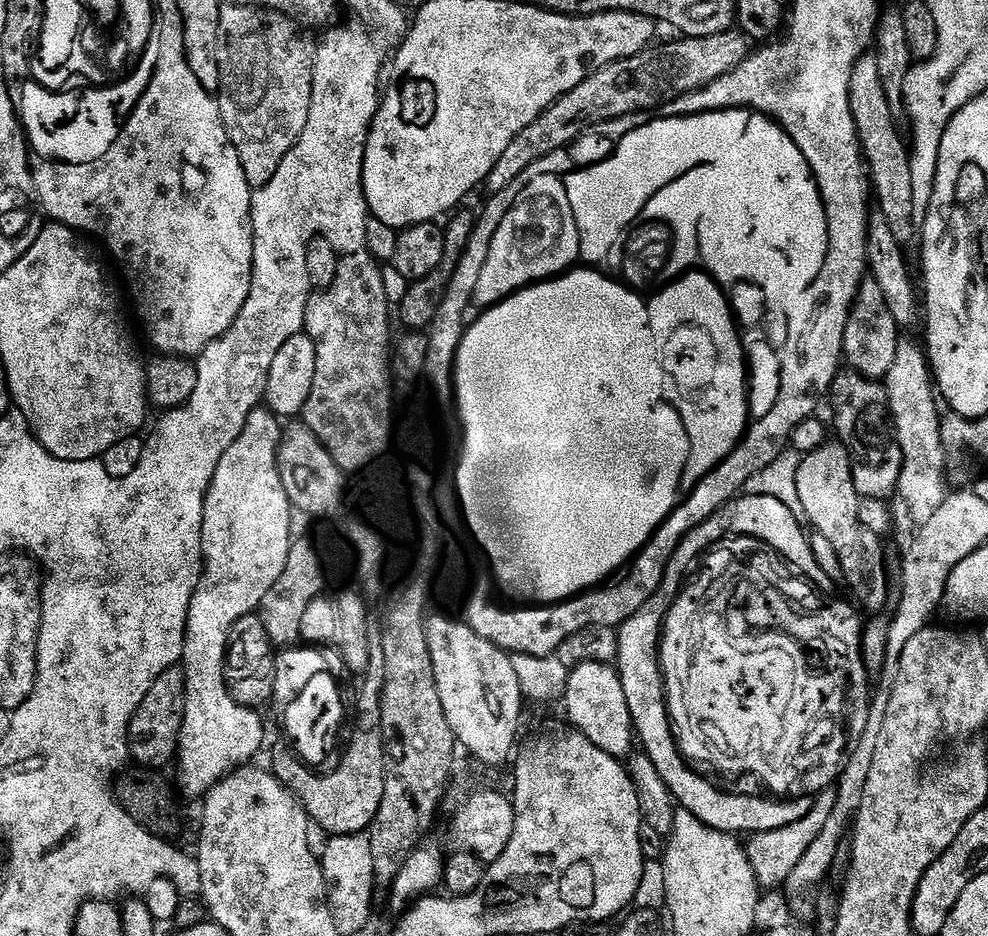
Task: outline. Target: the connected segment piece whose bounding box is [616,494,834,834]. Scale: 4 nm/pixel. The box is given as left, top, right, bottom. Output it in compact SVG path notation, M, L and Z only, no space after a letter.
M753 494L733 498L697 528L689 528L683 540L668 559L668 568L664 571L662 582L656 593L638 609L624 624L619 625L618 635L618 671L622 690L626 690L626 706L630 706L630 718L635 739L640 744L645 755L658 766L662 780L672 792L677 805L683 811L694 814L706 826L719 832L733 834L751 834L754 832L769 832L782 830L782 826L790 826L790 822L798 822L798 818L806 818L812 809L813 797L801 794L797 800L788 800L783 804L780 800L767 800L764 796L740 796L739 791L723 792L720 787L711 784L704 776L699 776L696 769L685 760L680 753L680 746L668 714L668 697L664 691L664 673L660 667L660 641L664 630L664 615L668 613L674 594L686 582L686 569L694 562L696 551L704 548L704 544L718 542L720 532L734 530L740 532L756 532L756 536L764 536L764 540L772 540L780 552L788 552L812 580L820 591L820 596L826 598L834 589L834 583L826 572L815 561L811 549L809 533L804 533L805 525L778 498Z

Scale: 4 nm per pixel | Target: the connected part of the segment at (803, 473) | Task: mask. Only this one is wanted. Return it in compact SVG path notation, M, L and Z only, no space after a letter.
M833 442L833 444L824 444L821 448L814 449L809 456L805 455L798 466L797 488L802 500L802 508L805 511L804 520L809 525L814 524L815 531L825 535L834 546L835 553L838 554L846 587L848 586L852 591L853 598L851 599L861 609L864 607L866 611L872 612L868 614L883 613L880 611L888 604L888 564L884 561L884 544L880 541L881 533L868 528L859 518L859 504L862 497L852 477L852 458L848 455L847 448L839 442Z

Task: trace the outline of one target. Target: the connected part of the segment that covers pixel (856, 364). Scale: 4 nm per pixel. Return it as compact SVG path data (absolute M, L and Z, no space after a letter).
M866 278L860 284L856 300L851 306L848 320L844 325L846 334L842 339L844 360L847 365L861 376L866 376L870 380L883 381L884 377L890 374L890 366L894 366L894 354L898 354L902 328L896 323L894 314L890 314L890 306L886 306L886 294L882 294L882 286L878 286L876 280Z

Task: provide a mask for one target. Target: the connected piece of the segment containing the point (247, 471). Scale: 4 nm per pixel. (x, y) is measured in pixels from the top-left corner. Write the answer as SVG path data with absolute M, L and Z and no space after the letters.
M261 406L252 411L242 434L238 434L230 450L222 454L222 462L218 462L218 470L204 497L204 573L200 575L196 593L190 602L182 661L186 678L186 710L178 749L179 791L184 791L188 796L207 796L209 790L234 769L251 765L264 744L261 713L254 708L243 708L230 695L228 685L224 682L224 663L228 657L228 639L232 637L234 626L244 616L253 615L259 609L270 588L282 577L294 541L294 501L280 473L280 424L281 417L267 407Z

